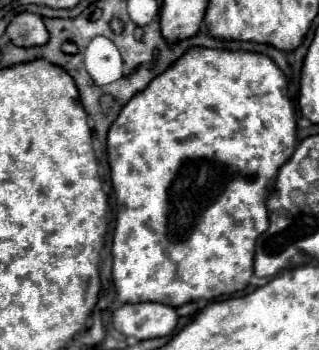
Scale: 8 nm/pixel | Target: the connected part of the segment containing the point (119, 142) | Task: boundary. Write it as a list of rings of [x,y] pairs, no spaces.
[[[191,48],[183,54],[183,58],[179,58],[179,62],[175,62],[171,68],[167,68],[163,74],[159,74],[143,92],[139,92],[135,98],[129,100],[129,104],[119,112],[117,120],[111,124],[109,128],[109,134],[107,134],[107,154],[109,154],[109,168],[111,168],[111,182],[113,182],[113,190],[117,194],[117,226],[115,226],[115,236],[113,236],[113,282],[115,282],[115,290],[117,290],[117,298],[121,302],[159,302],[159,304],[167,304],[167,306],[183,306],[187,302],[193,302],[193,300],[215,300],[219,296],[229,296],[233,292],[239,292],[243,290],[251,276],[253,276],[253,260],[255,260],[255,242],[257,242],[257,236],[263,234],[267,228],[269,228],[269,212],[265,208],[265,198],[269,194],[269,190],[273,188],[273,182],[275,182],[275,176],[279,172],[279,168],[291,158],[291,154],[295,152],[295,146],[297,146],[297,138],[295,138],[295,110],[293,110],[293,104],[287,96],[287,80],[283,76],[283,72],[275,66],[275,62],[263,54],[255,54],[255,52],[229,52],[229,50],[209,50],[209,48]]]

